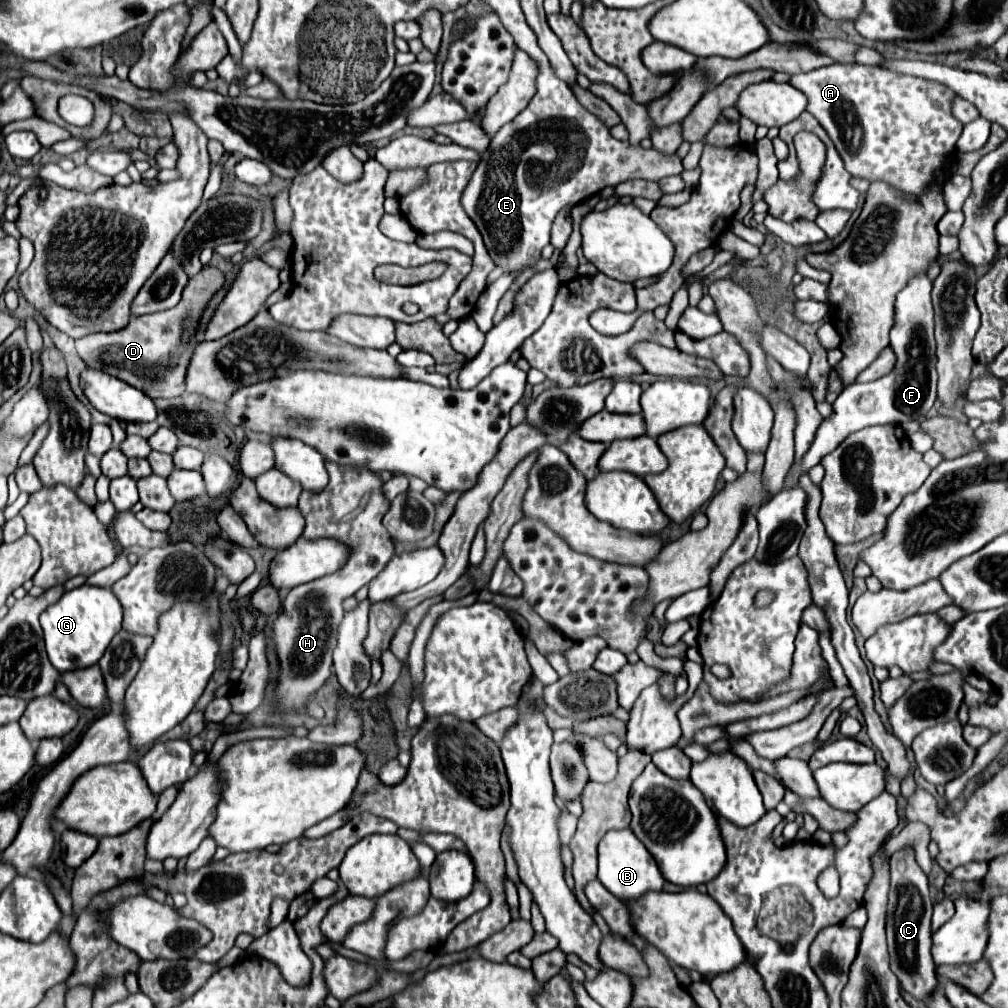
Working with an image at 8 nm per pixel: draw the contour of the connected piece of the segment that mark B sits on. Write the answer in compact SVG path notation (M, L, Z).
M627 828L607 832L599 842L599 882L621 902L631 902L647 892L661 892L665 878L643 842L639 842L637 836Z

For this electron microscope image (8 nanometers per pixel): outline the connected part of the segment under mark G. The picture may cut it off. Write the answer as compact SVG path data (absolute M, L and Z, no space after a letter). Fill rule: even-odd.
M83 584L75 590L65 592L57 604L49 606L41 614L45 648L51 664L59 672L89 668L97 664L111 638L121 630L121 620L123 606L119 604L119 598L113 594L111 588Z

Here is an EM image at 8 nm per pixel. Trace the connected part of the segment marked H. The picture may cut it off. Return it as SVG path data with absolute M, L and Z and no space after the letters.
M327 462L327 472L331 480L323 492L303 492L299 498L299 510L307 522L303 536L309 540L337 538L355 548L355 552L351 554L349 562L335 574L295 586L283 602L283 616L279 614L273 624L277 652L281 658L277 696L279 702L293 708L305 704L307 696L319 690L331 676L331 652L337 642L337 626L345 612L341 602L347 596L353 596L361 586L369 584L395 554L393 540L381 524L389 502L381 492L383 482L379 476L367 468L339 466L333 462Z

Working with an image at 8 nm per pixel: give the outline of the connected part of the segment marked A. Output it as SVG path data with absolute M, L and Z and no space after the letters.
M833 64L811 72L793 74L789 84L807 94L807 112L811 112L825 128L835 148L839 150L845 168L853 176L861 176L871 182L883 180L905 194L919 196L923 194L925 186L933 182L935 170L951 164L953 160L955 142L961 136L963 124L953 118L951 98L955 94L943 84L863 64Z

